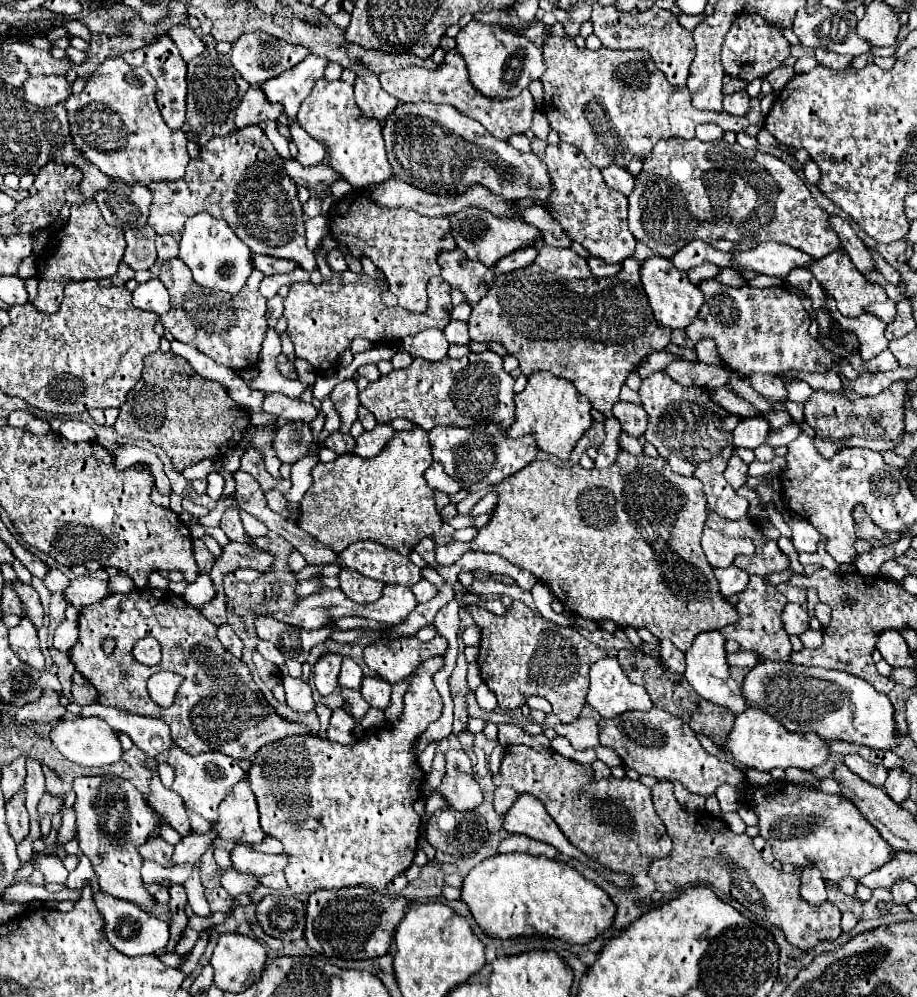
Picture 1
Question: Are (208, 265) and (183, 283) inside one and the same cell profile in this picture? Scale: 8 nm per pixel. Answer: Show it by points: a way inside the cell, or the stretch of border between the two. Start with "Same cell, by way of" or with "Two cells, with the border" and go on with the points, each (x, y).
Two cells, with the border (178, 257), (191, 269), (195, 283), (198, 283), (202, 288), (224, 294), (236, 295), (239, 293), (254, 270)

